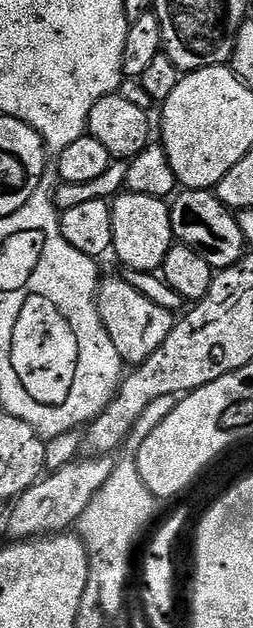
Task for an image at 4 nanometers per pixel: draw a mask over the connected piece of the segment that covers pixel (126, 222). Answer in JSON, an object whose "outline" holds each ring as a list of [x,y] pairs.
{"outline":[[[123,192],[113,199],[110,215],[114,237],[112,254],[123,262],[121,265],[127,270],[161,271],[164,256],[168,256],[176,242],[169,205],[161,198]]]}

